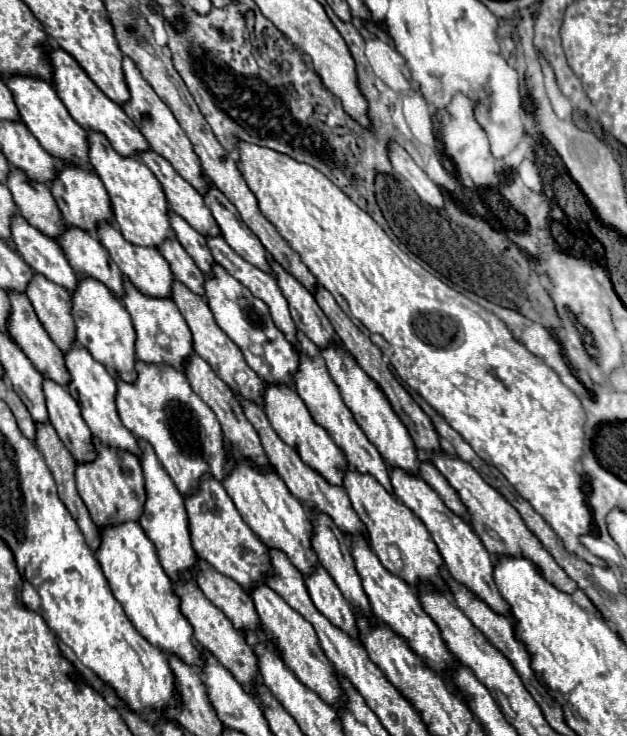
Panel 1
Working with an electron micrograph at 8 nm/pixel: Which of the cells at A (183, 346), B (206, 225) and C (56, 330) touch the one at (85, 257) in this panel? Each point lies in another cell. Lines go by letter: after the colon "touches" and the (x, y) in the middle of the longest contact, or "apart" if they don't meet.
A: touches (124, 287)
B: apart
C: apart

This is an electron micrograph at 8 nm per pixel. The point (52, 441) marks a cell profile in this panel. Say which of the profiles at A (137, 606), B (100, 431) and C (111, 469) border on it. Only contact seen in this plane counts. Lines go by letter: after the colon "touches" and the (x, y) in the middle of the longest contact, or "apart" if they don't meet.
A: touches (100, 540)
B: apart
C: touches (82, 499)

